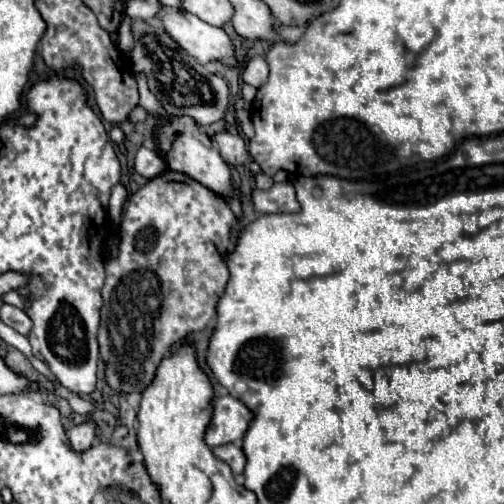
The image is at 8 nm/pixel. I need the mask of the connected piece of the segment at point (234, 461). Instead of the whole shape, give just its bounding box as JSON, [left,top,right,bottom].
[212,444,246,484]

